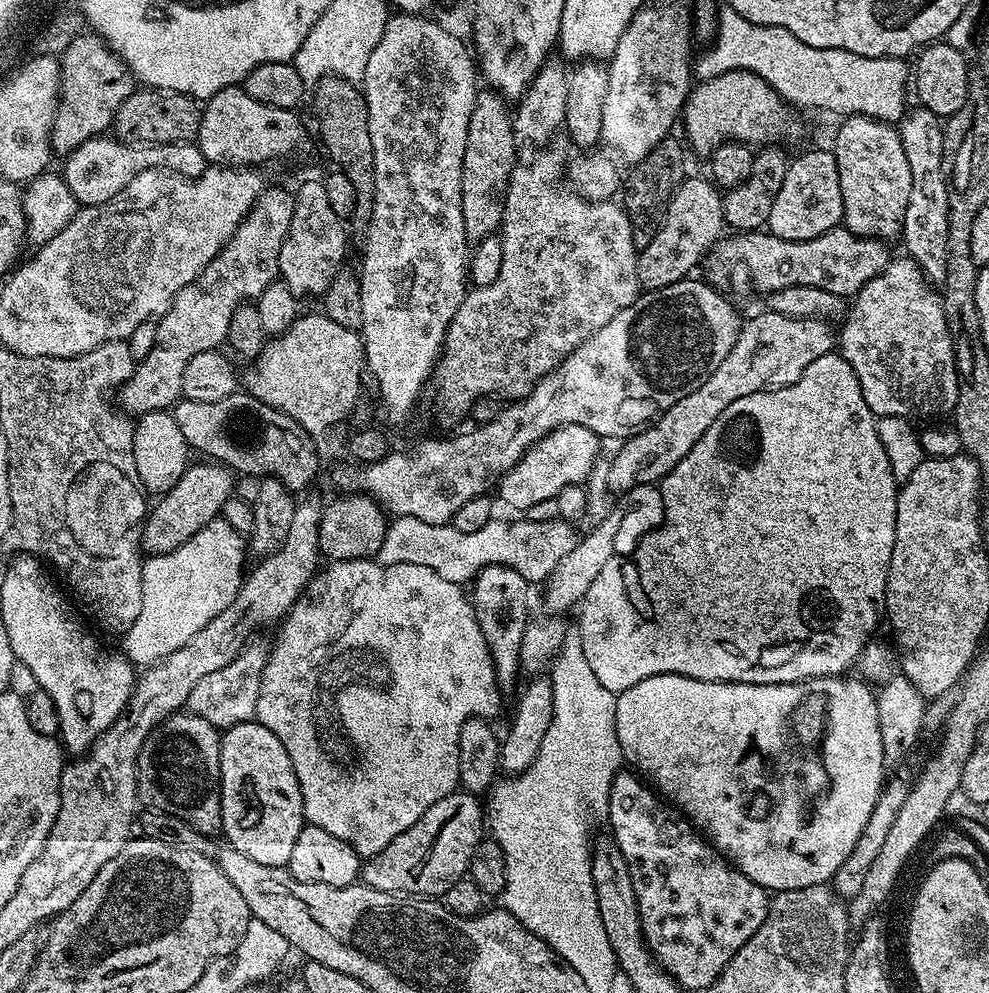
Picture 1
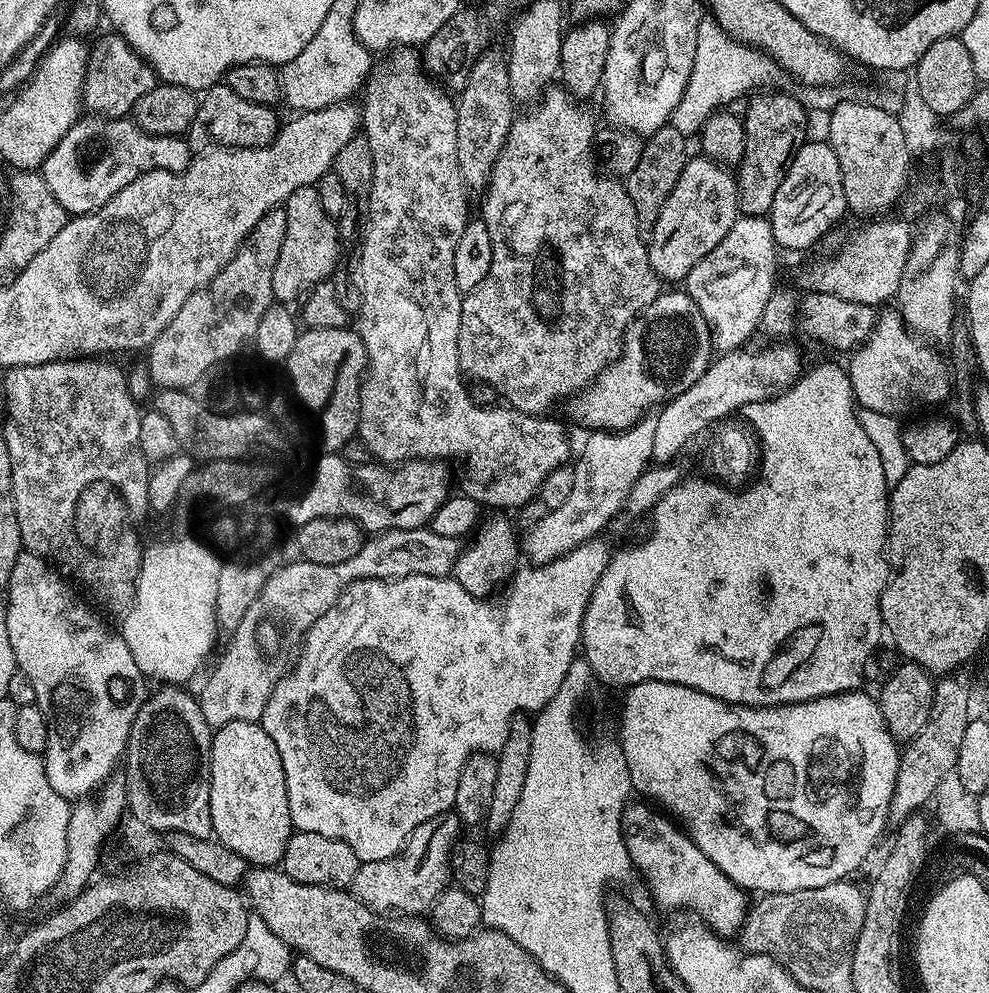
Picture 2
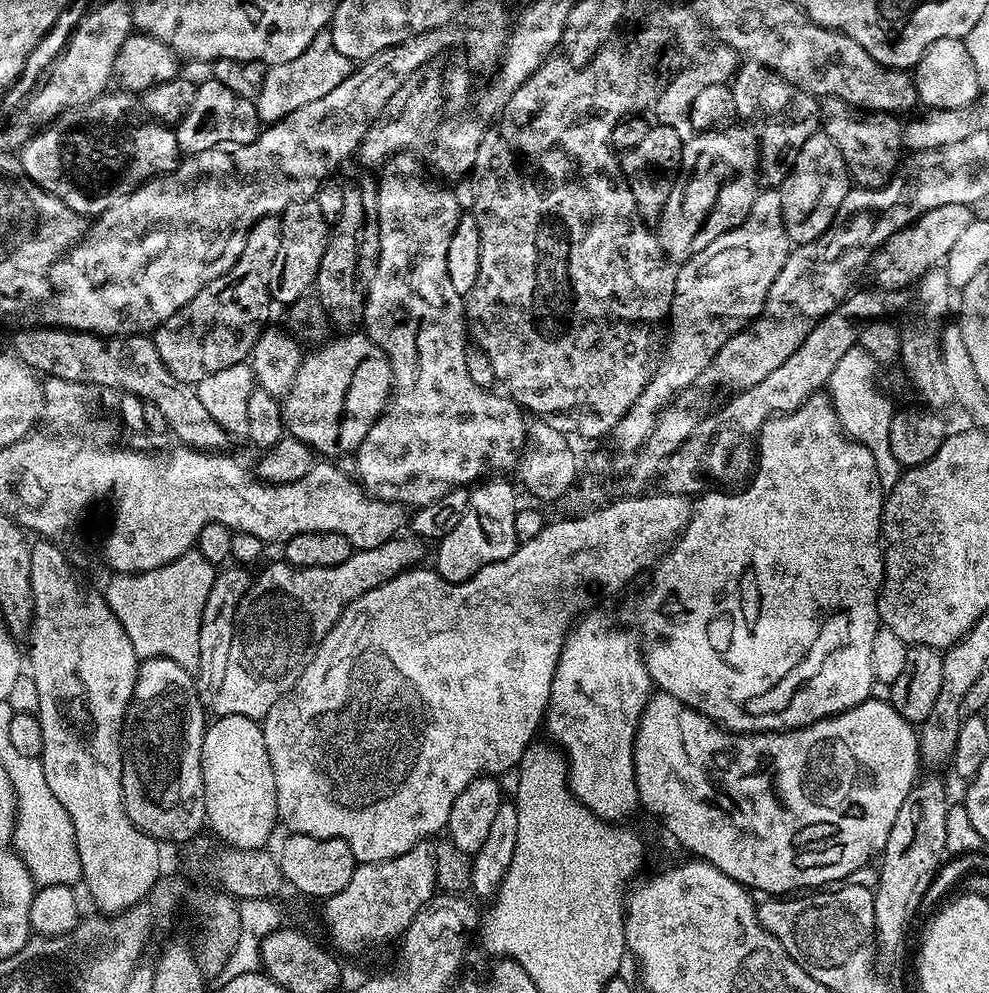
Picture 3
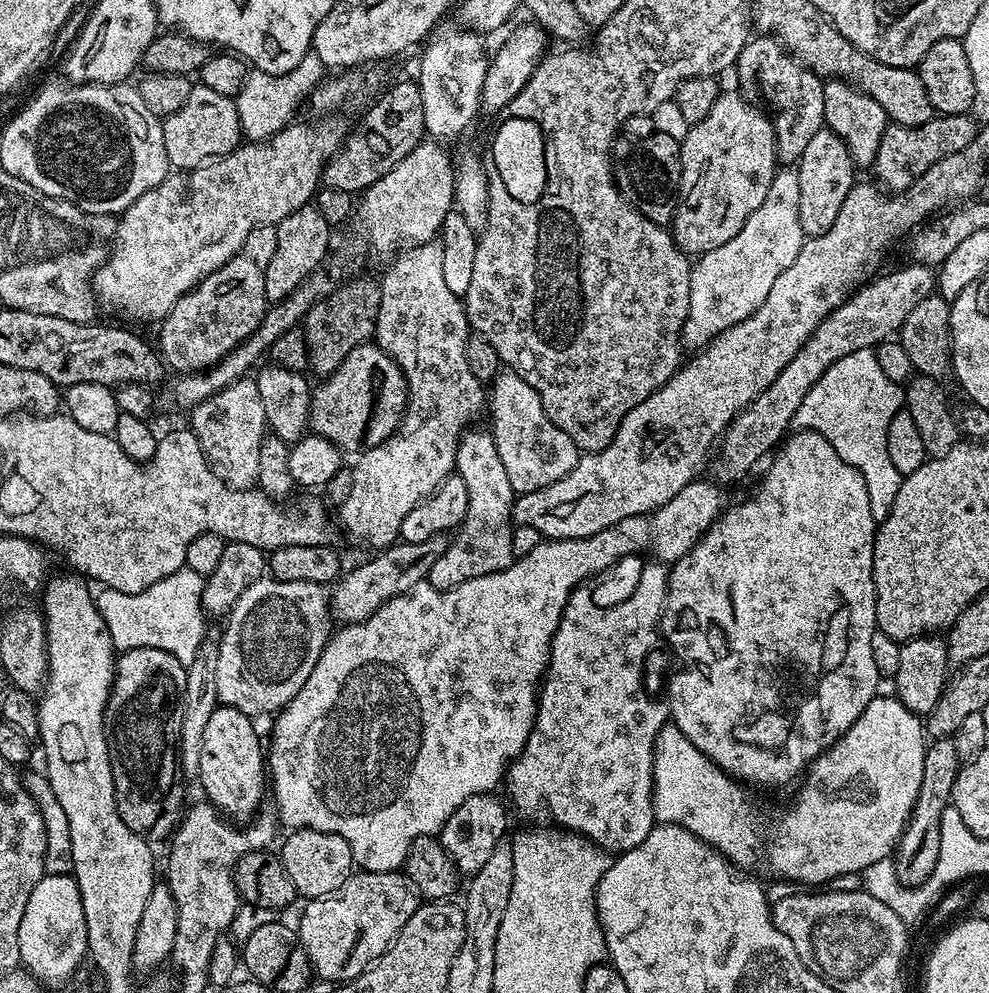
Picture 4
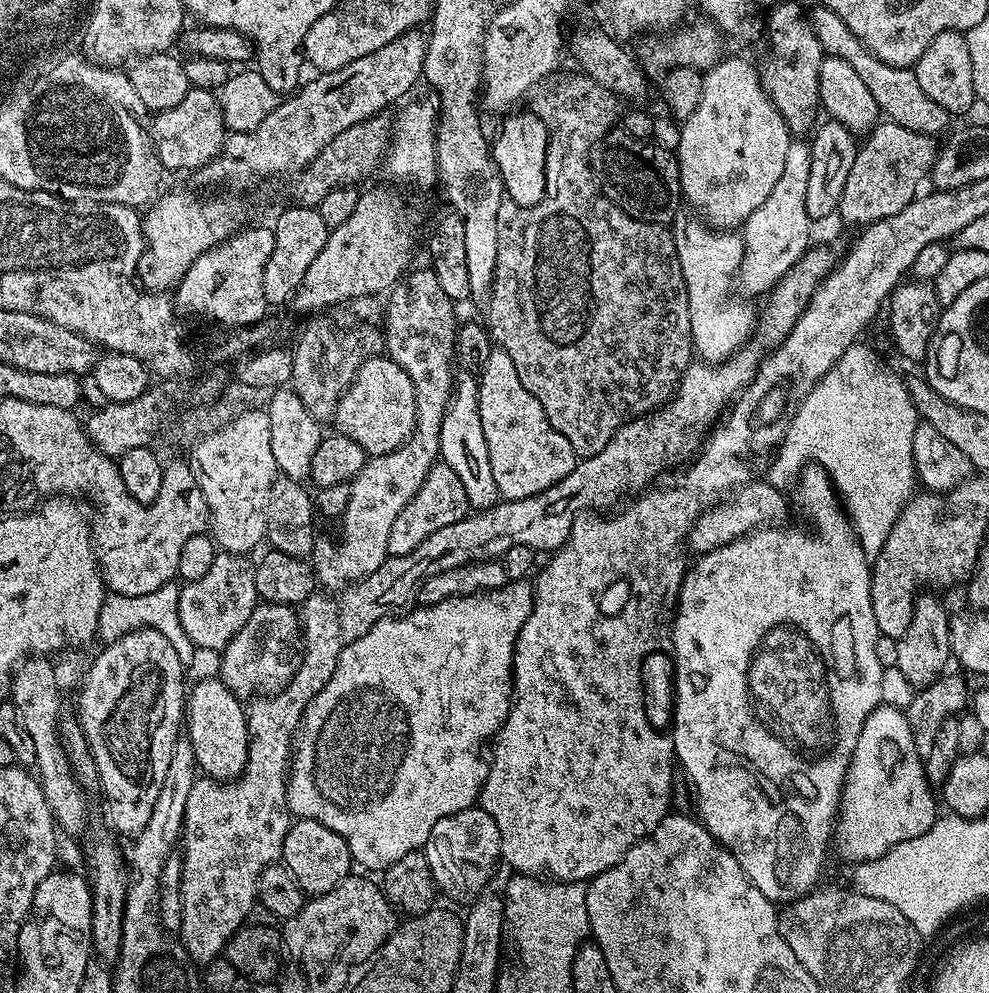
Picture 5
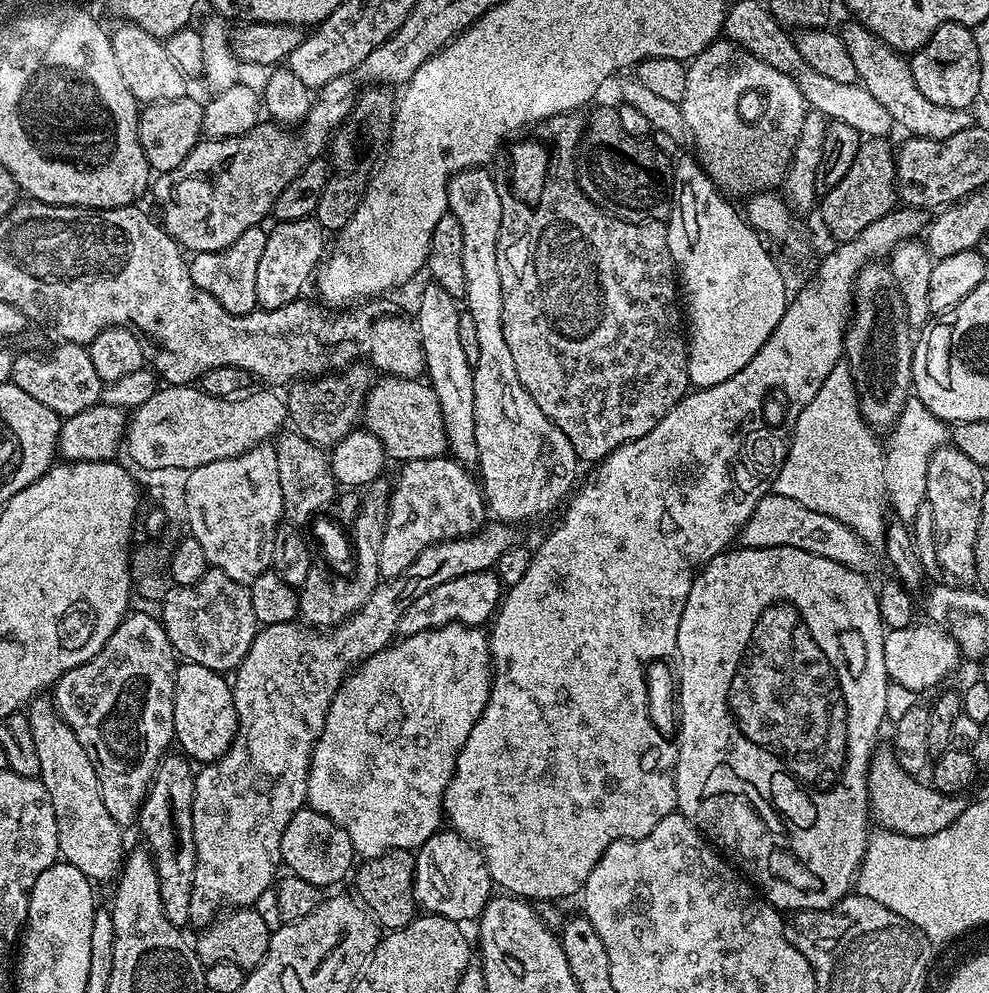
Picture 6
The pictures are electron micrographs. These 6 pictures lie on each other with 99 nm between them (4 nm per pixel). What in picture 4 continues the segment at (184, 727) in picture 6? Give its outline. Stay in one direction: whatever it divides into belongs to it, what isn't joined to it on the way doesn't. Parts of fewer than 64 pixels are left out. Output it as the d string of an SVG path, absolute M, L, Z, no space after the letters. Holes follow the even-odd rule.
M217 706L214 710L214 714L210 714L210 722L206 722L206 730L202 734L202 758L200 759L200 774L198 777L198 783L204 787L204 792L208 795L205 796L207 803L213 804L220 813L233 822L251 821L253 817L257 815L258 809L261 807L261 805L259 806L260 799L263 798L264 794L266 796L266 748L263 743L260 745L260 736L256 733L256 728L252 724L255 724L253 717L242 714L233 708Z

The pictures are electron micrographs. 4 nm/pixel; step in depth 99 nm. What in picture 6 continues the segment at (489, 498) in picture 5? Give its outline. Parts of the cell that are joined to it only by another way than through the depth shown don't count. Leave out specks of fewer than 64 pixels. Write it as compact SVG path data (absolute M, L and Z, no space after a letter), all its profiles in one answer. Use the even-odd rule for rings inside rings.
M429 283L427 287L420 296L420 309L414 312L414 323L420 333L420 345L424 351L426 376L434 394L438 394L438 406L442 406L451 459L465 466L476 466L479 465L480 459L478 442L474 438L474 366L466 362L462 341L458 339L461 309L455 298L442 290L442 286Z

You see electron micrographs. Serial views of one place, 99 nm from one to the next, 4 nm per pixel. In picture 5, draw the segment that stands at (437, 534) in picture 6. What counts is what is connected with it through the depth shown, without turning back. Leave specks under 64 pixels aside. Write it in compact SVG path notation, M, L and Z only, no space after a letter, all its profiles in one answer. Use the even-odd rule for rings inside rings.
M442 462L433 464L430 474L426 474L422 486L418 486L418 494L414 494L414 498L410 498L410 502L406 502L402 514L398 514L397 520L394 521L394 527L390 530L388 555L405 556L418 550L418 546L422 546L422 542L426 542L426 538L430 538L430 534L442 530L442 526L451 526L463 516L469 515L469 512L466 490L462 486L458 474L454 474L454 470L450 470L450 466L446 466Z

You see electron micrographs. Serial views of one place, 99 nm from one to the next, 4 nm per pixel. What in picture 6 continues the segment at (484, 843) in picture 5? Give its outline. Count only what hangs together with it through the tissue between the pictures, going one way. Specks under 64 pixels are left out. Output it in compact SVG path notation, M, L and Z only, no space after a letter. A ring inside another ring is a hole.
M441 830L434 833L420 848L415 849L414 855L414 894L417 905L425 913L447 920L475 921L494 895L490 870L480 849L457 832Z

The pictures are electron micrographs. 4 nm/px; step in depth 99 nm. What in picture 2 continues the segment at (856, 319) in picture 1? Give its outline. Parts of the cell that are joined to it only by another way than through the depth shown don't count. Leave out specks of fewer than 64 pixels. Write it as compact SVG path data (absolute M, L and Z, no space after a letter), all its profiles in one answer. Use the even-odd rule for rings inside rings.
M891 311L877 315L872 333L847 357L846 371L861 409L900 418L903 412L942 403L952 388L954 392L954 384L948 381L950 368L945 357L943 360L933 345L909 331L899 311Z

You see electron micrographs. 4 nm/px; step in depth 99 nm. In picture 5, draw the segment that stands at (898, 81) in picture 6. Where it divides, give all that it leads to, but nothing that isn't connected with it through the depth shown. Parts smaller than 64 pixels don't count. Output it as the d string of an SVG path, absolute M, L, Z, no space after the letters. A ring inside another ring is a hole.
M817 6L816 9L811 9L810 19L814 34L824 47L825 53L842 58L850 62L850 66L854 66L862 82L866 82L870 94L874 94L874 102L878 102L881 113L891 123L906 126L906 130L914 130L918 134L926 134L933 138L939 137L939 132L947 126L950 120L950 114L942 110L942 106L938 106L934 98L929 98L926 90L922 90L922 86L918 86L918 78L912 68L899 68L882 62L859 40L854 30L850 30L850 26L846 26L846 22L842 22L842 18L834 14L834 10Z

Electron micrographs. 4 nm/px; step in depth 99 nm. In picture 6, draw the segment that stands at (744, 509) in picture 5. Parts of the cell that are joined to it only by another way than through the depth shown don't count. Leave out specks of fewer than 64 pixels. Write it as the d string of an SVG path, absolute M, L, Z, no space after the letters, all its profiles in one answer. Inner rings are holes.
M775 494L763 496L754 510L754 514L744 523L738 537L745 548L797 548L810 554L818 554L818 558L830 558L830 562L838 562L855 572L867 573L872 564L873 549L850 526L838 522L838 518L830 518L826 514L818 514L818 510L806 510L802 502L794 502L794 498L782 498Z

